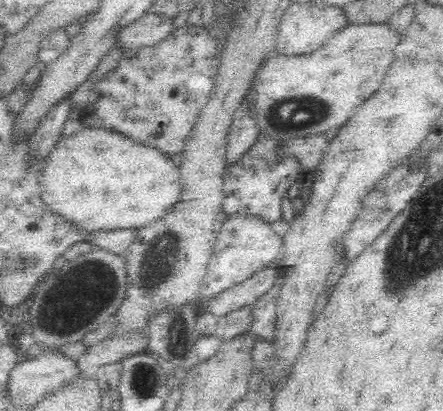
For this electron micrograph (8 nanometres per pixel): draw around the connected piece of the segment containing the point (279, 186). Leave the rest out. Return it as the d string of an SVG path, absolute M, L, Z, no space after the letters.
M259 139L255 149L236 168L226 169L222 185L223 216L249 213L273 222L288 215L286 191L291 185L298 183L303 171L296 160L274 158L272 151L276 146L276 142Z

